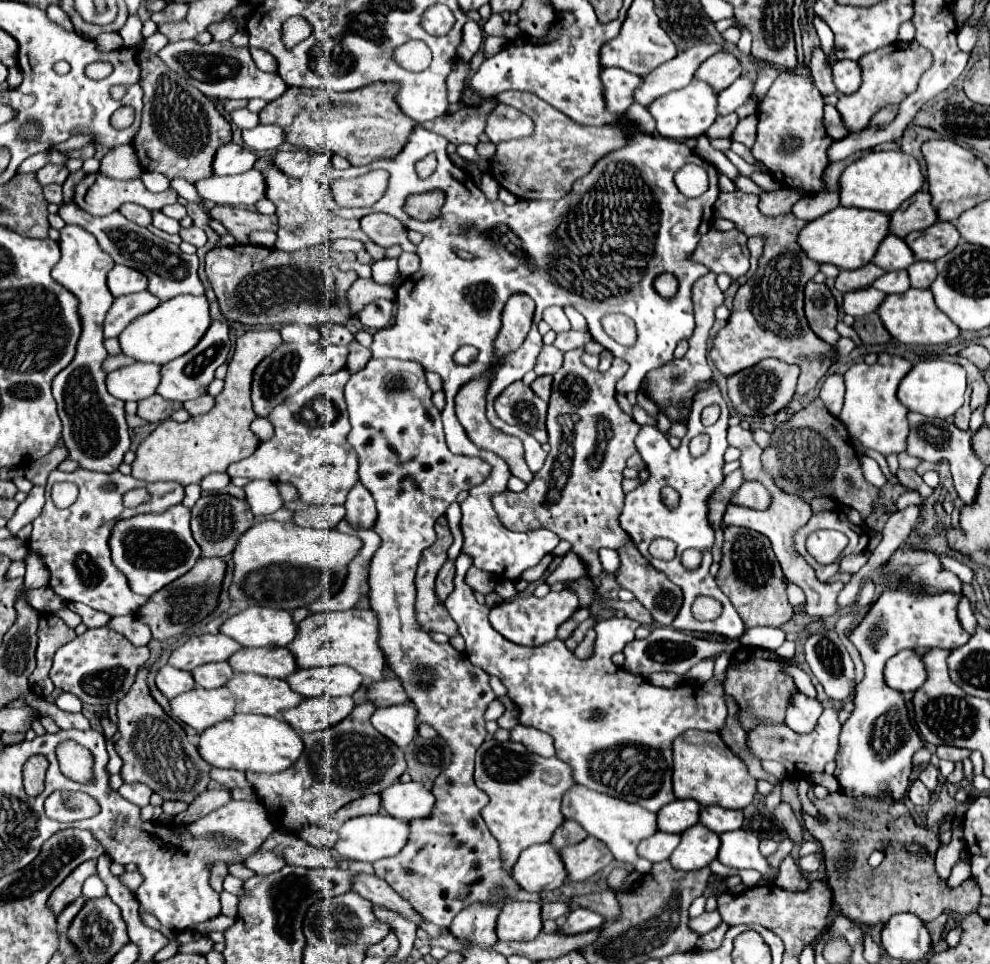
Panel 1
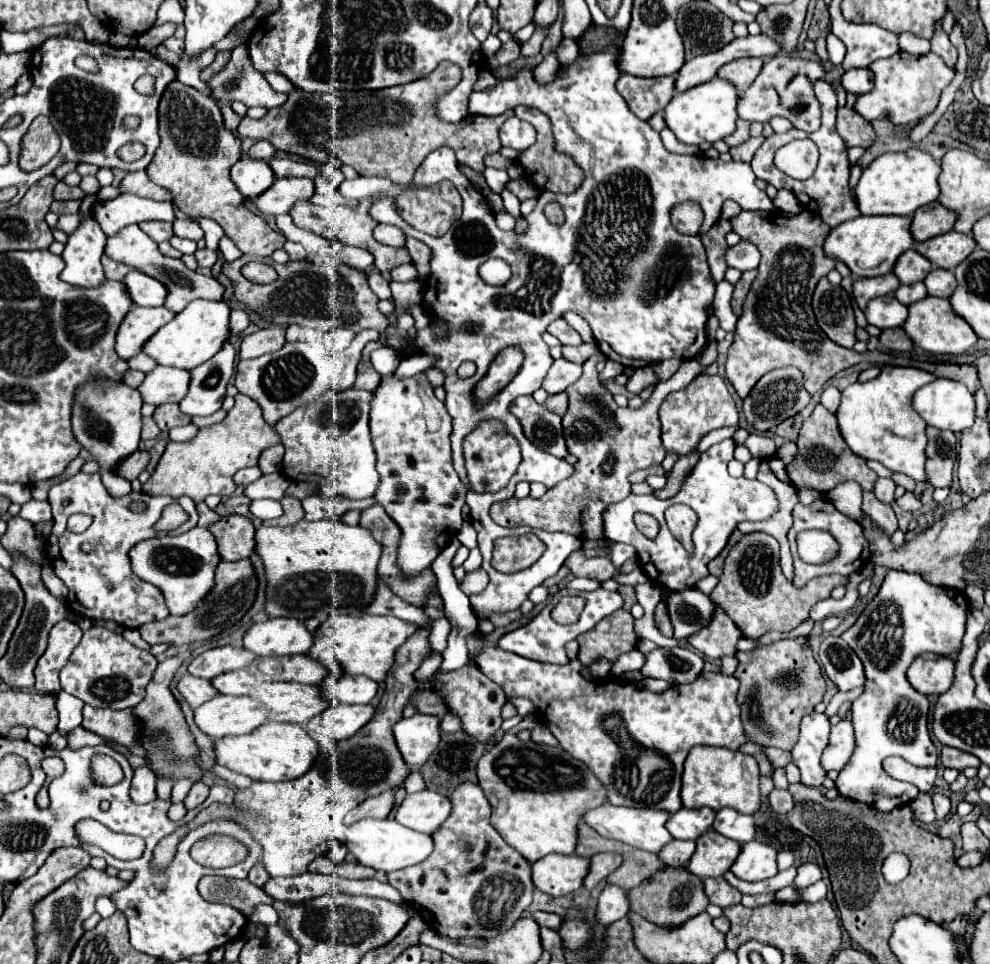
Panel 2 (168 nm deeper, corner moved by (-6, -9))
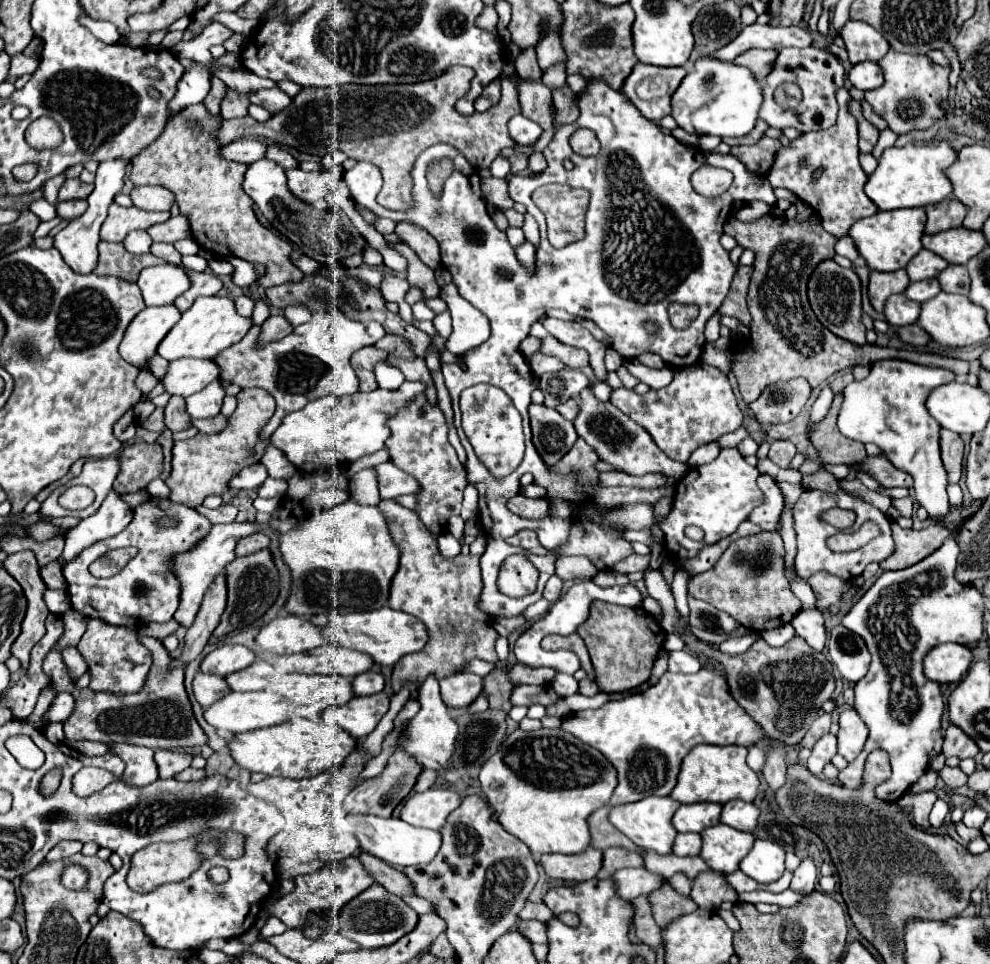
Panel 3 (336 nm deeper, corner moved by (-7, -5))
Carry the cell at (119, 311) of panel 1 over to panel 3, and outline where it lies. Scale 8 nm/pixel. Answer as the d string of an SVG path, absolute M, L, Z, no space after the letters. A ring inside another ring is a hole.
M175 305L145 307L127 327L125 337L119 345L119 353L131 365L145 369L149 359L157 353L157 345L171 331L171 327L181 319Z

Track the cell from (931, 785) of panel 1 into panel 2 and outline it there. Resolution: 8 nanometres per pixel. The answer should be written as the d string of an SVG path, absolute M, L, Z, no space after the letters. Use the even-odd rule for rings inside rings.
M936 791L936 793L932 793L932 801L934 801L934 809L936 809L936 819L946 819L950 813L950 799L944 793Z

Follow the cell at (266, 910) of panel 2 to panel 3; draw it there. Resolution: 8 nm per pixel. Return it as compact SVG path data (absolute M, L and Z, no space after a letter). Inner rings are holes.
M269 917L269 921L267 921L265 927L261 929L261 935L267 939L267 937L273 937L273 935L281 935L281 933L285 933L285 931L287 931L287 927L285 927L283 921L279 921L277 917Z

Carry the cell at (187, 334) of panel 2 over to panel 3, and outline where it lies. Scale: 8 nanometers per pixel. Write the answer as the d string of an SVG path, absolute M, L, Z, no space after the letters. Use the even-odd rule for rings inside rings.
M197 297L191 309L183 313L179 323L167 333L167 337L161 341L157 353L169 361L183 359L183 357L199 357L199 359L213 359L223 349L235 345L245 337L245 333L251 329L253 321L251 317L241 317L235 309L235 303L227 297Z

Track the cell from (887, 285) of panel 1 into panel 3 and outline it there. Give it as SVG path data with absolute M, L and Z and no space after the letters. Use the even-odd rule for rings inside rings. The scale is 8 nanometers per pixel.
M923 279L923 281L911 283L909 289L905 291L905 295L907 295L909 299L913 299L913 301L923 303L923 301L929 301L929 299L933 299L935 295L939 295L939 291L941 291L941 285L939 285L937 279Z

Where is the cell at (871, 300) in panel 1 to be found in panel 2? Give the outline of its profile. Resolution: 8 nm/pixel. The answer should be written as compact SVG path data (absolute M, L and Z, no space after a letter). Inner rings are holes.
M884 295L868 301L864 315L870 325L876 325L878 329L888 329L888 327L900 327L908 317L908 309L906 305L896 301L894 295Z

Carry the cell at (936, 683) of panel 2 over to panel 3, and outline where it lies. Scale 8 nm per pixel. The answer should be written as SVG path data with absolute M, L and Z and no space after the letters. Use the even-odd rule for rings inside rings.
M943 643L927 653L925 675L937 683L955 683L967 673L971 663L973 653L967 645Z

